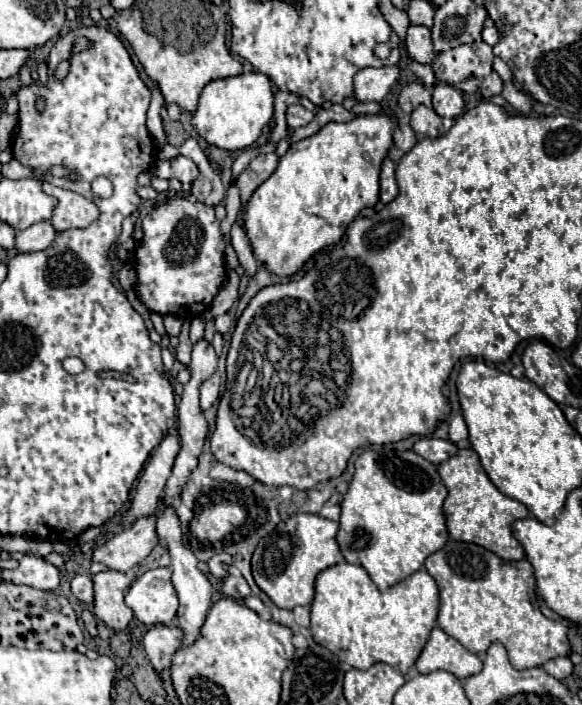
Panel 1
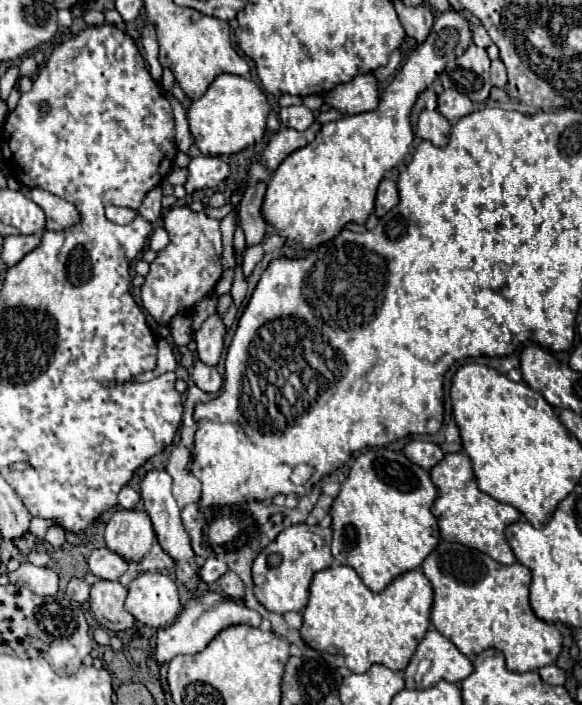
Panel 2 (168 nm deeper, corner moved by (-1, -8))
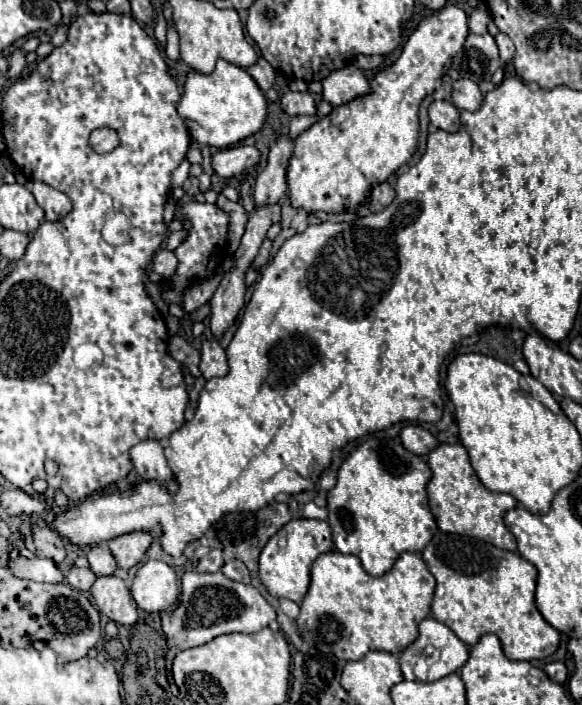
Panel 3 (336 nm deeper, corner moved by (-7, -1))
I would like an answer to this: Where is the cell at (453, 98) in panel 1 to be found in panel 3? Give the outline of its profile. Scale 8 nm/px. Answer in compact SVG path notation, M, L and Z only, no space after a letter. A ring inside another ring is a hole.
M458 79L454 81L454 91L452 91L452 103L460 111L476 111L482 105L482 91L478 85L470 79Z

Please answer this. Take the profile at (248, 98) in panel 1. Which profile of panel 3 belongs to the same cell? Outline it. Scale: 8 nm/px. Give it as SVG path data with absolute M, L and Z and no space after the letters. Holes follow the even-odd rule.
M218 61L212 75L190 71L178 101L178 113L184 119L190 135L200 145L226 149L262 129L266 119L266 97L246 69L228 61Z

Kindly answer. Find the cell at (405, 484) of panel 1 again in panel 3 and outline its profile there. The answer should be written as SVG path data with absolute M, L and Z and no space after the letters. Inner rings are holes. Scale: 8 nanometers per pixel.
M370 437L362 445L356 447L356 451L350 453L350 457L340 465L338 475L336 475L336 485L328 491L328 525L332 529L332 539L338 551L350 553L360 557L362 567L366 569L368 575L380 577L384 575L394 561L400 555L394 553L420 553L426 545L428 539L436 533L436 521L432 519L430 507L428 507L428 497L426 497L426 483L432 477L430 467L426 465L424 459L418 455L406 451L400 441L390 439L390 437Z

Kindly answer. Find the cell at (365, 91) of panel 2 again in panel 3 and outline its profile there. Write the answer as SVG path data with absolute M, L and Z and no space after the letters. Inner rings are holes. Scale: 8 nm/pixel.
M346 65L338 71L332 71L328 77L322 79L322 99L328 101L332 107L348 103L356 95L366 95L368 91L370 91L368 79L354 65Z

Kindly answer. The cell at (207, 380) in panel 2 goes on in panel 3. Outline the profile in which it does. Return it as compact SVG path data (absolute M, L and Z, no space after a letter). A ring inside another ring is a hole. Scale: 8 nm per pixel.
M206 339L202 343L202 361L200 361L200 371L204 379L212 377L224 377L228 373L228 363L226 363L226 353L220 347L216 339Z

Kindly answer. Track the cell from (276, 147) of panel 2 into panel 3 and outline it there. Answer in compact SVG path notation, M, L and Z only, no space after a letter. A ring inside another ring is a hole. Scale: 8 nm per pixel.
M288 135L280 137L270 147L266 169L258 175L254 185L254 193L252 193L254 207L278 203L288 193L286 171L288 171L288 161L292 157L292 147L294 147L294 141Z

